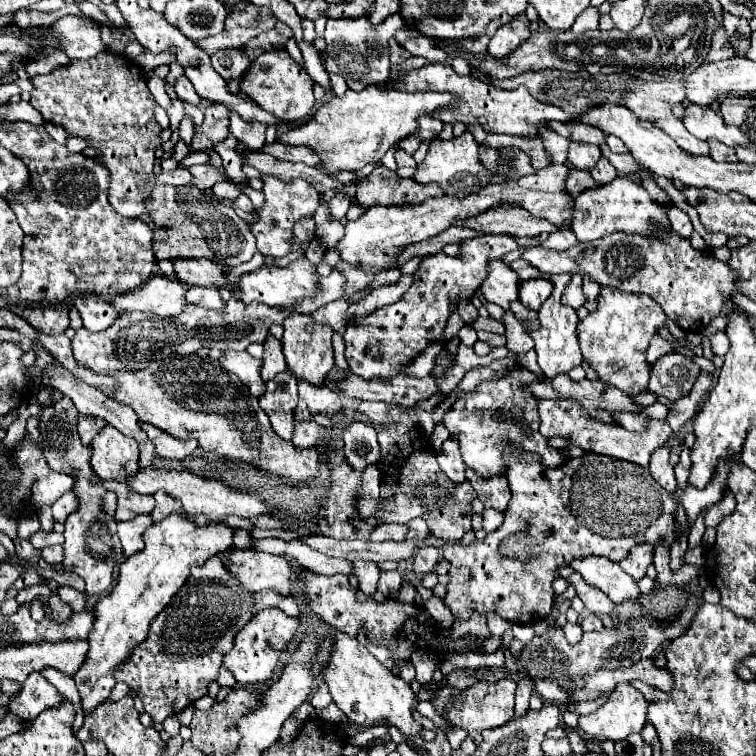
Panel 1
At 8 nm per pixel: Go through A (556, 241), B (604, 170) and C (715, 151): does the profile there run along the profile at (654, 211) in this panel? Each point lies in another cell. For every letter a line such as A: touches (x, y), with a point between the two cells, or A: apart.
A: touches (574, 234)
B: touches (608, 182)
C: apart

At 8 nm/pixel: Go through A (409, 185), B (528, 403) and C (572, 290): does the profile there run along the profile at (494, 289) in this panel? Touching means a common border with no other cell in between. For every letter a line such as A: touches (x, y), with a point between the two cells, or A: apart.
A: apart
B: apart
C: apart

